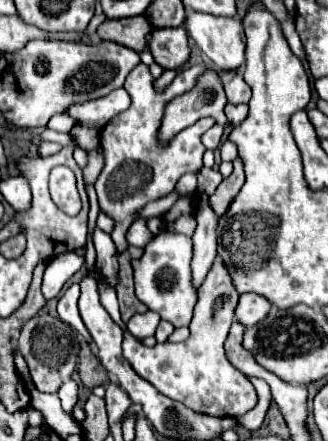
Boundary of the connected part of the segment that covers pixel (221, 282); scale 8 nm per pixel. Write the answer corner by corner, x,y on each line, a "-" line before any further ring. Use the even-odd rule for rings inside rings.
215,259
207,279
199,289
199,299
191,319
191,335
183,343
157,343
155,347
145,347
129,331
123,331
123,355
131,367
149,381
159,393
169,399
185,403
189,409
207,413
213,417
241,417
257,405
257,393
251,381
237,371
225,357
223,343
233,323
233,311
239,293
233,289
225,265

